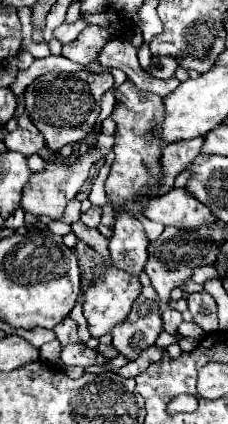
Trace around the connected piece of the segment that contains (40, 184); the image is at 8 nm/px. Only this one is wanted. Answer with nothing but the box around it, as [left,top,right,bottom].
[22,133,115,220]

